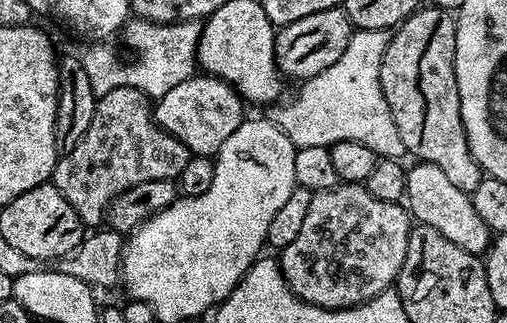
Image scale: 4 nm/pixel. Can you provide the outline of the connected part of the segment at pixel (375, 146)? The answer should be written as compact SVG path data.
M387 30L351 31L344 54L340 54L328 70L305 81L286 105L278 102L269 109L269 119L292 141L295 149L304 146L329 148L336 142L351 140L364 142L364 146L379 158L407 155L382 89L382 59L390 38L391 33Z

